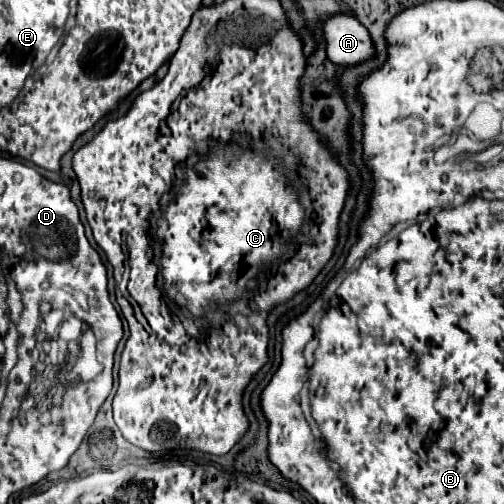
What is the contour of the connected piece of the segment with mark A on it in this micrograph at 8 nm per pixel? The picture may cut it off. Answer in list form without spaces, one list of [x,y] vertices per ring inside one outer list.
[[[333,16],[323,24],[327,56],[337,66],[357,66],[375,58],[375,44],[369,30],[353,16]]]

